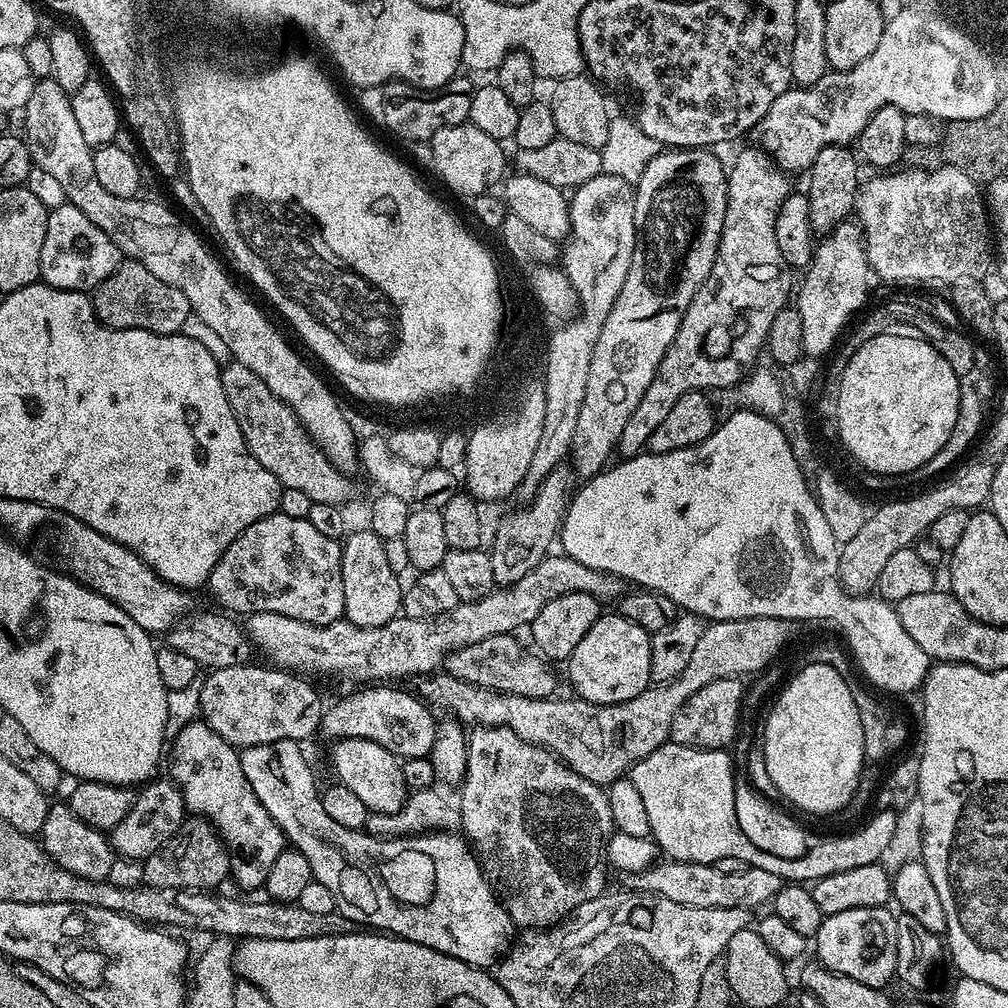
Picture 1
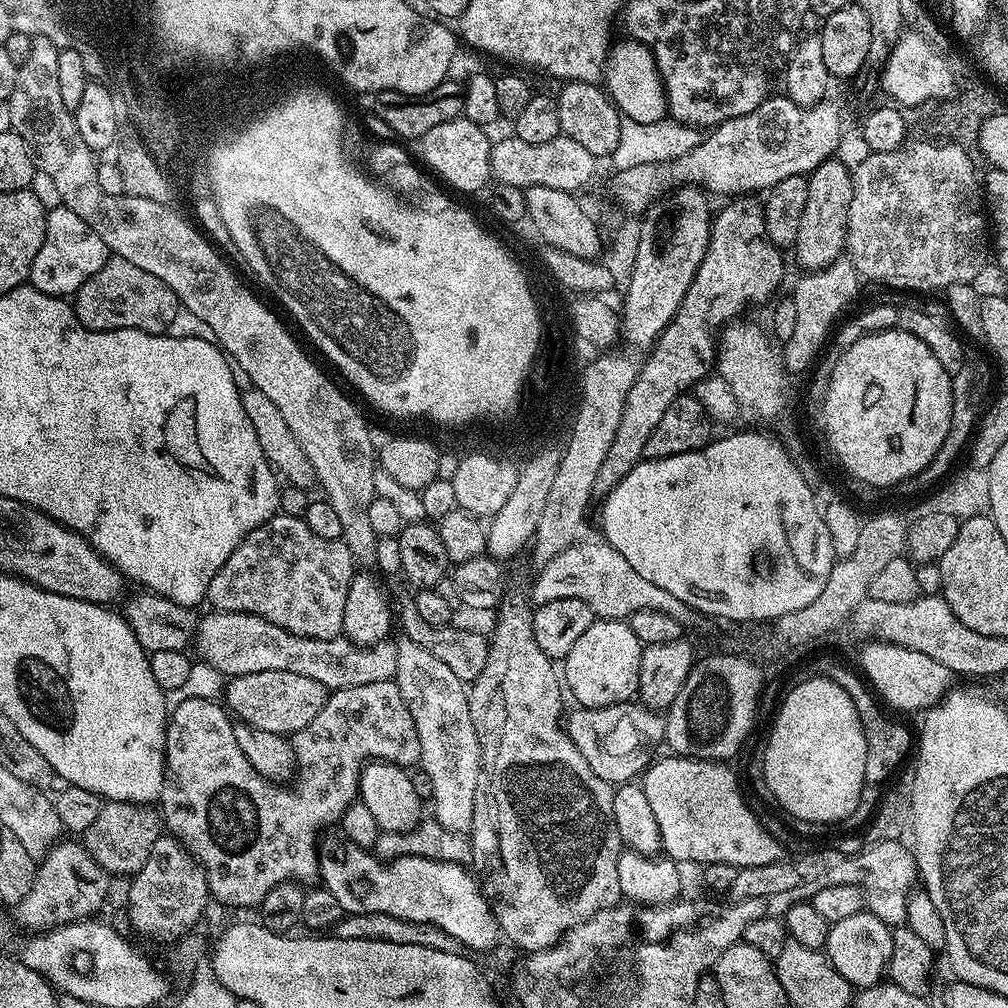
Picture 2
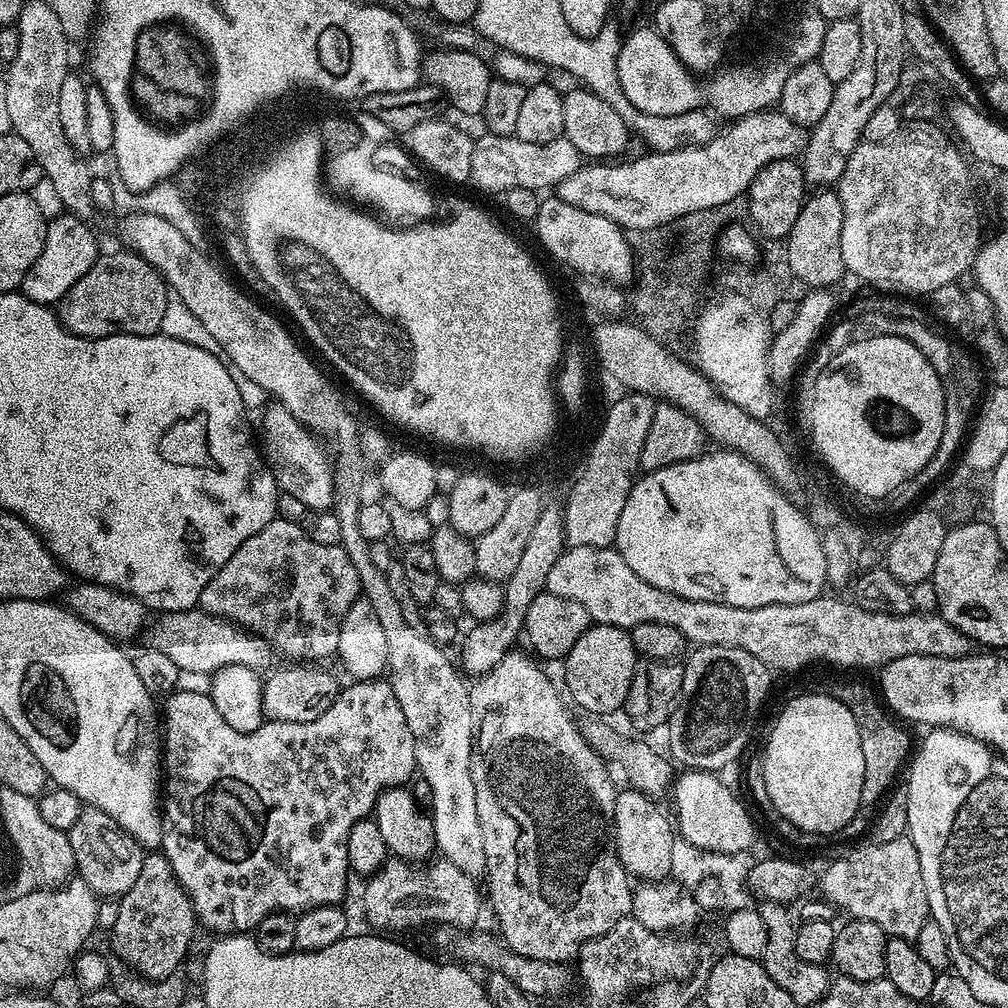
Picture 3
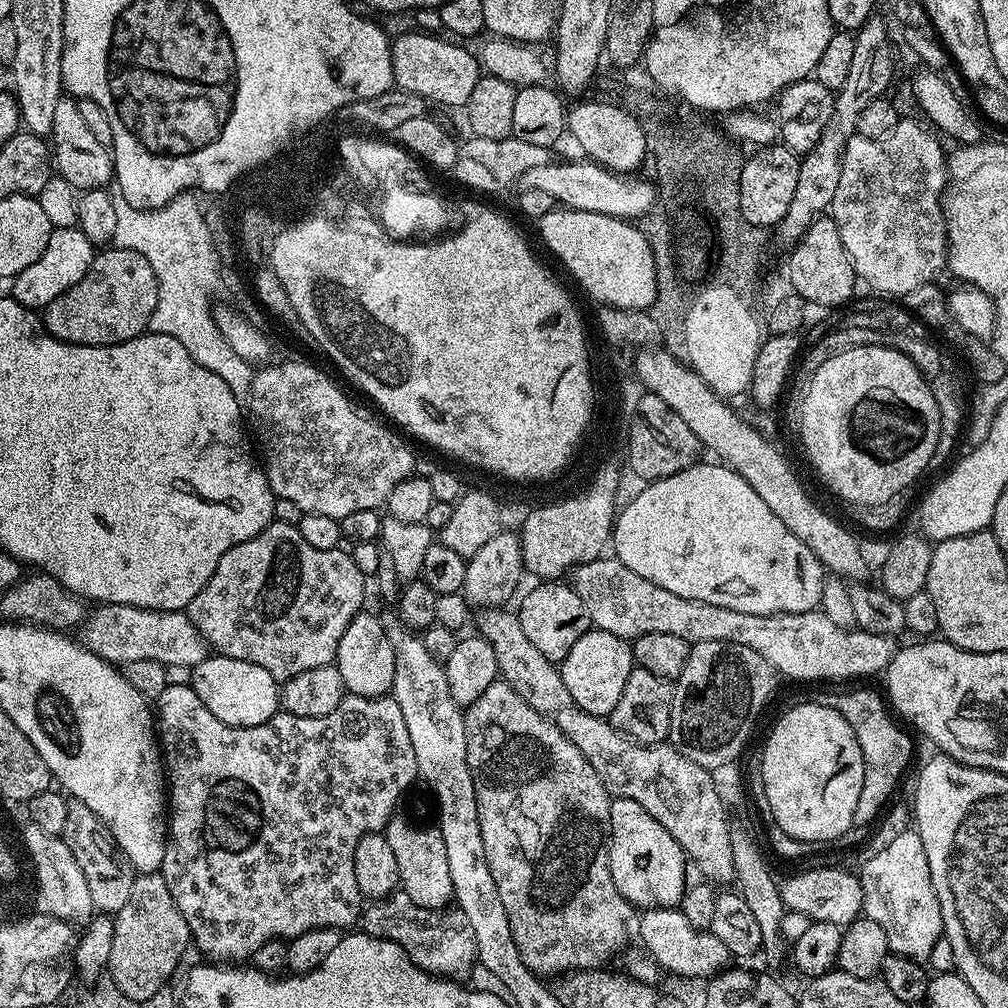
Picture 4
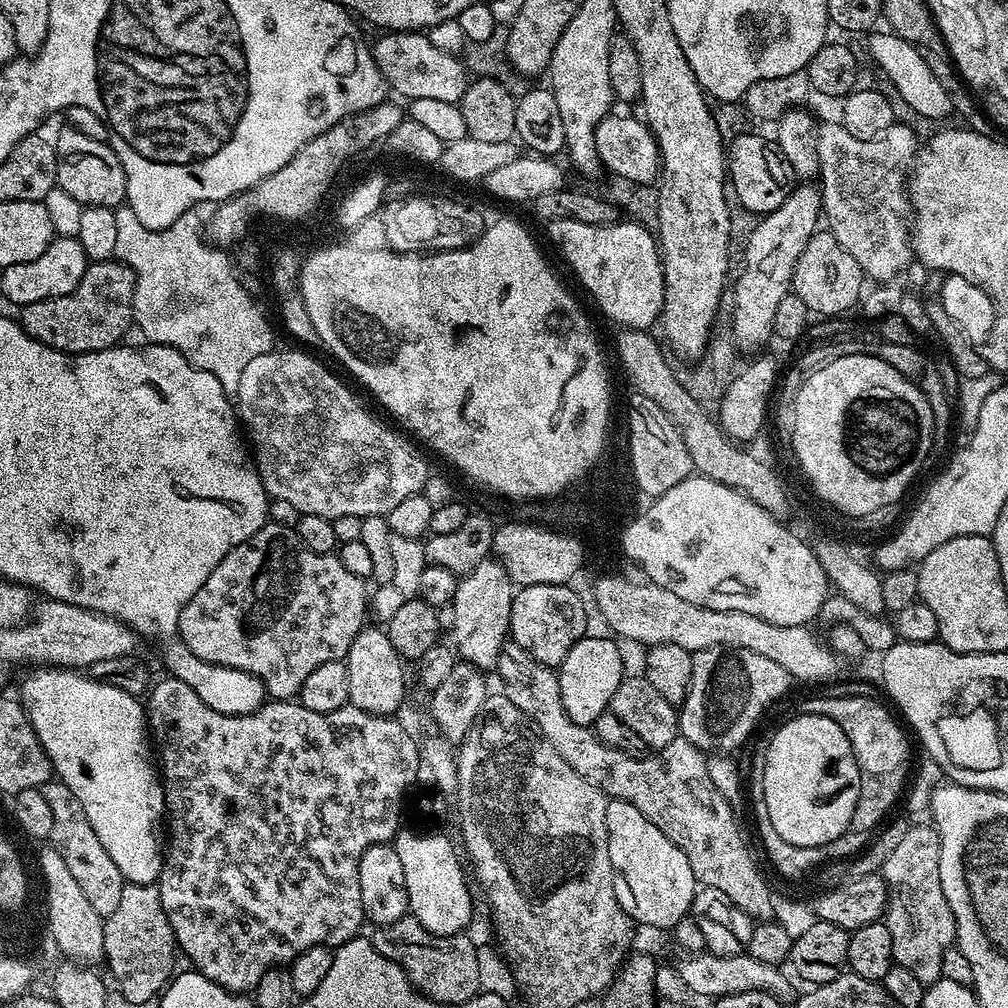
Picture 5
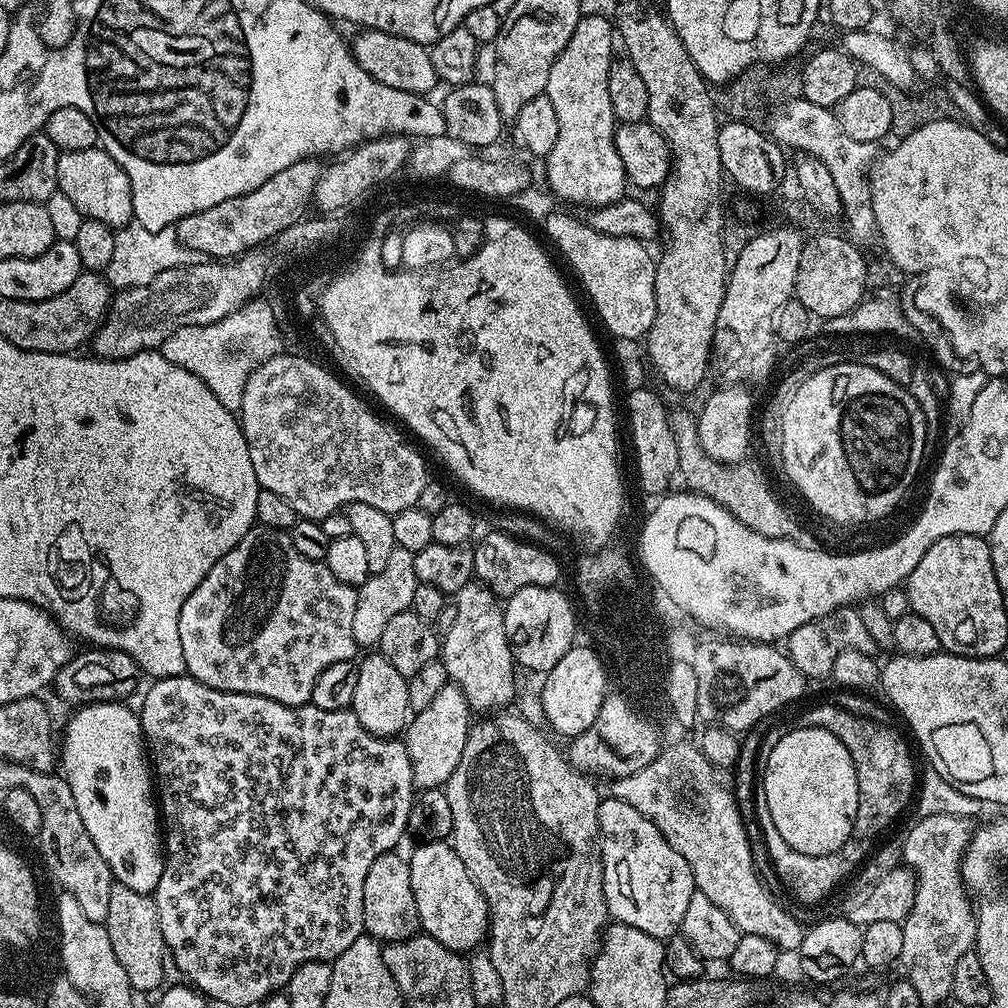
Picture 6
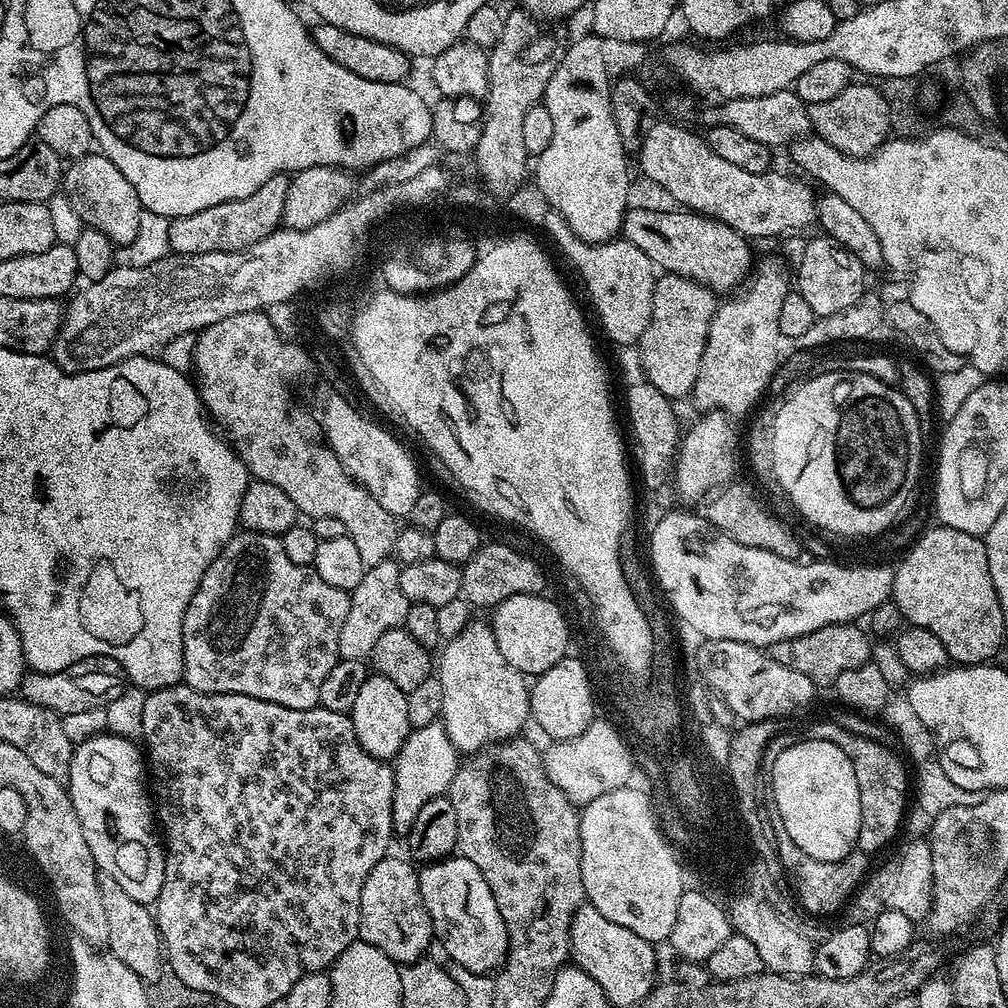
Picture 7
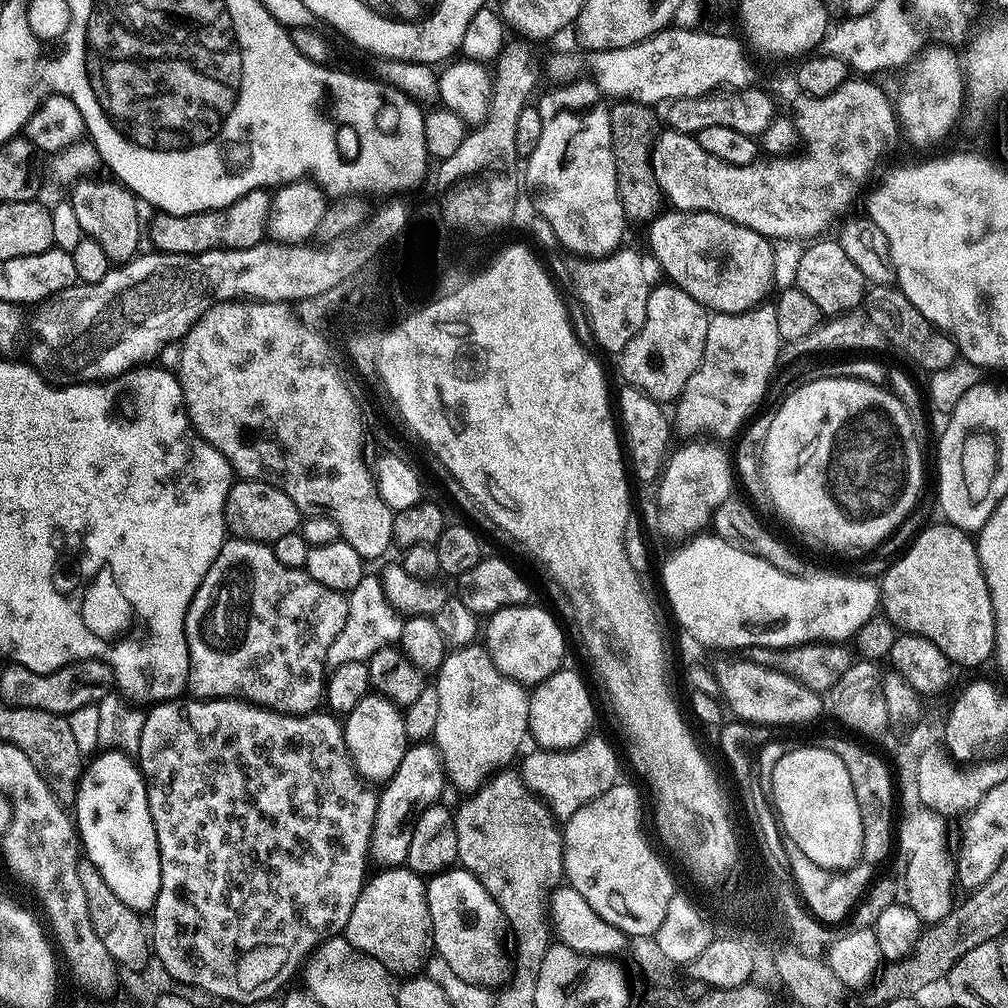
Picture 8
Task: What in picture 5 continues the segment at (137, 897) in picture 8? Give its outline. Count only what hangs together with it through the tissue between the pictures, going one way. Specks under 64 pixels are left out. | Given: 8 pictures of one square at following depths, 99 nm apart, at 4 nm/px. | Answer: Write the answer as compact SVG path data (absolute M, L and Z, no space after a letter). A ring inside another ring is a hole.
M40 666L29 672L32 673L20 684L18 699L23 704L25 710L28 711L30 722L34 726L34 730L38 734L38 738L42 742L46 754L50 758L53 773L58 777L60 783L67 786L70 794L74 794L74 798L78 798L78 802L82 802L82 810L86 810L86 818L90 821L90 826L94 826L94 834L98 834L98 842L102 842L106 854L110 854L110 858L114 858L114 866L118 866L118 870L124 875L125 881L129 884L156 884L159 881L160 871L164 865L162 836L156 833L156 823L159 820L161 823L165 819L166 809L164 806L164 785L162 783L162 777L157 765L153 763L154 752L150 747L150 733L146 723L145 705L141 701L139 704L136 701L139 699L133 693L122 690L113 684L106 684L104 681L95 679L91 675L81 674L76 670Z

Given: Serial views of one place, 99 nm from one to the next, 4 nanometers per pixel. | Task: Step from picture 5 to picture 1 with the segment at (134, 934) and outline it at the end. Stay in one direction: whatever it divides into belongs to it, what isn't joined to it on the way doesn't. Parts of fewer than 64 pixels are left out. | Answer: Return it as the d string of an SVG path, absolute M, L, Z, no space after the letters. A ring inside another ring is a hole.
M199 818L185 819L184 823L176 829L176 835L171 836L150 858L143 861L144 881L149 888L161 890L216 890L219 884L229 879L228 850L224 847L224 841L216 834L215 828L206 820Z

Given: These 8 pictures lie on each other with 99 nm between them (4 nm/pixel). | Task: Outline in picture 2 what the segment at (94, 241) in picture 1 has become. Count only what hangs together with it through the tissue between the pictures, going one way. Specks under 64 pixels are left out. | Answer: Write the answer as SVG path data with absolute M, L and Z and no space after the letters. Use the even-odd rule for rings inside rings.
M65 208L47 209L46 238L42 242L42 250L34 257L34 266L30 270L28 280L31 287L42 290L42 294L71 297L109 258L108 247L98 234L74 210Z

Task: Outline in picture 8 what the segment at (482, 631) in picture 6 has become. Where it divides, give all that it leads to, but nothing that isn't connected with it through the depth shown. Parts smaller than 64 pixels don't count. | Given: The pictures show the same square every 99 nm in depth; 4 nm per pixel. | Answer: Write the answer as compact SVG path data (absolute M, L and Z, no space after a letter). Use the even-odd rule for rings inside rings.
M469 646L469 647L457 647L455 650L449 651L445 655L442 666L439 672L434 676L434 687L438 694L438 724L434 726L434 734L432 740L436 745L436 750L440 754L440 762L444 768L444 774L449 785L452 784L458 791L464 792L463 794L471 794L476 791L477 788L481 788L485 780L489 779L493 774L499 773L501 770L509 767L508 763L512 759L515 761L517 757L521 755L522 749L525 747L524 736L529 735L528 730L528 697L529 693L526 691L525 685L519 684L516 680L506 678L501 674L494 662L488 654L487 648L483 646Z

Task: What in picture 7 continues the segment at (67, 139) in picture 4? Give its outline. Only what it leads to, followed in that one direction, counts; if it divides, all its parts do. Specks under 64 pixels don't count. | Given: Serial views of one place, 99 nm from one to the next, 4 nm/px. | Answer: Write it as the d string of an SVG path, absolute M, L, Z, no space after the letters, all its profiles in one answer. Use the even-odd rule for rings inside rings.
M89 154L71 161L62 172L62 192L70 198L70 206L78 210L78 218L82 218L84 225L100 230L117 246L134 242L142 211L140 199L134 186L126 182L126 174L108 156Z

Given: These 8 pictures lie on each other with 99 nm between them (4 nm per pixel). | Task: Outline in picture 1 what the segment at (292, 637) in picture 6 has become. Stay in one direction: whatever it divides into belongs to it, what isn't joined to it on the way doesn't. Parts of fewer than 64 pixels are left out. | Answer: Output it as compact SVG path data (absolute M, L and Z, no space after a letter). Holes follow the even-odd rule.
M277 510L273 512L272 515L262 518L258 522L254 522L250 526L246 526L246 530L242 530L242 534L238 534L238 538L234 538L234 542L230 542L228 549L218 558L218 562L210 574L206 588L207 591L212 591L213 598L225 608L221 609L228 614L236 614L232 612L244 612L243 614L269 612L270 614L286 614L286 618L298 618L302 622L310 622L311 624L329 624L330 622L341 619L344 615L341 547L341 541L326 538L326 534L322 534L315 526L310 526L308 520L303 520L302 518L290 518Z

